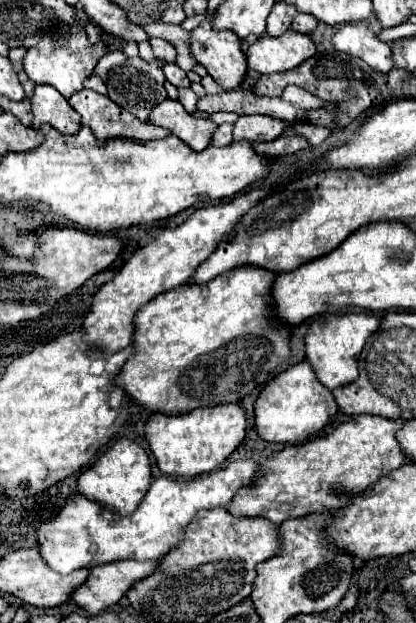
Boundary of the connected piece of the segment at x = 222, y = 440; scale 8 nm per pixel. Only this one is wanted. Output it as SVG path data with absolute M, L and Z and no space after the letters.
M236 403L200 407L184 415L154 413L144 433L162 473L172 477L196 477L216 469L242 443L246 437L246 415Z

